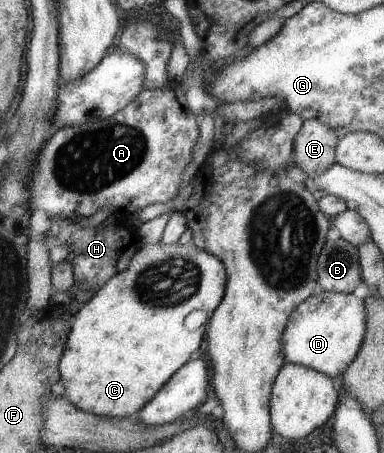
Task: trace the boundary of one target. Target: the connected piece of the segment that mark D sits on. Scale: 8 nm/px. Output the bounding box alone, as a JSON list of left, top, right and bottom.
[281,291,366,378]

